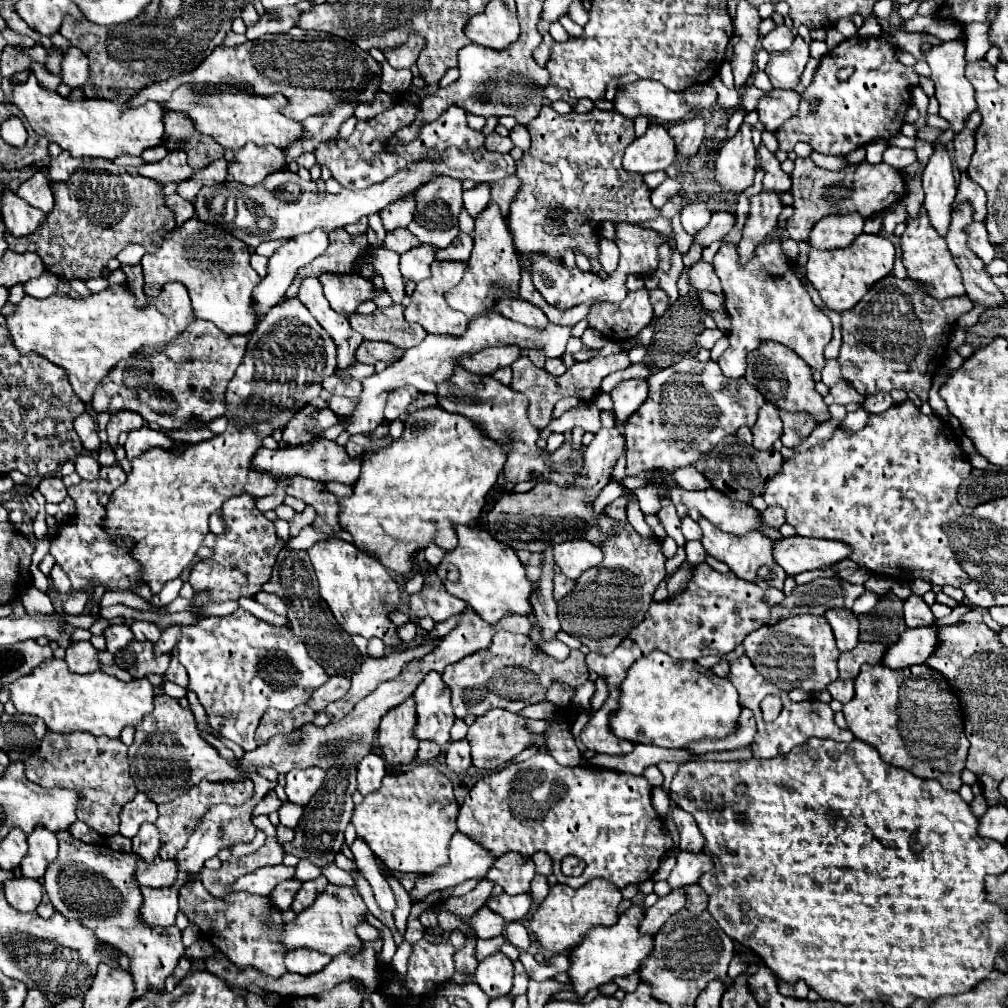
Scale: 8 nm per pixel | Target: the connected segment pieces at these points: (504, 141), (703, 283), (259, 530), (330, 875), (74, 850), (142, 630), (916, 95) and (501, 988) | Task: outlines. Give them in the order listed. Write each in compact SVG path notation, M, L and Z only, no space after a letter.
M490 134L490 136L486 138L484 146L490 148L490 150L498 150L498 152L510 152L510 150L514 148L512 140L510 140L508 136L500 136L500 134Z
M700 260L688 270L688 284L698 290L698 292L712 292L712 294L722 294L722 286L718 276L714 276L714 268Z
M234 496L222 504L220 514L226 522L226 530L216 536L212 558L194 564L190 586L194 592L208 592L212 602L238 600L242 596L254 598L262 590L262 584L270 580L272 566L286 542L278 538L274 522L256 508L256 496Z
M328 864L326 868L322 868L322 874L328 878L328 882L332 882L336 886L348 886L350 884L350 888L356 888L354 878L348 872L340 870L336 864Z
M58 832L56 836L60 842L60 852L44 874L44 890L56 912L70 920L78 920L102 942L116 946L130 958L134 964L134 968L128 970L134 980L134 998L142 998L150 992L162 994L166 976L172 974L186 948L176 926L146 928L138 920L138 904L142 904L142 894L140 886L134 884L132 878L138 856L132 852L114 852L106 844L84 844L68 832Z
M136 620L130 628L132 628L136 640L140 640L140 642L152 642L152 644L158 642L160 630L152 622L140 622L140 620Z
M920 87L913 88L912 90L912 103L918 109L920 117L916 121L919 124L919 128L924 127L926 123L927 108L929 104L929 97L926 96L924 91Z
M494 952L478 964L474 978L488 998L506 996L512 990L512 962L502 952Z

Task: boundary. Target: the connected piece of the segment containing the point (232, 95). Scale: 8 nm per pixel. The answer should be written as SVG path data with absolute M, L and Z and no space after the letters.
M198 84L194 88L184 86L178 92L172 93L165 106L168 112L188 116L198 132L212 136L224 150L238 150L248 142L254 142L258 146L272 144L276 148L286 148L302 134L300 122L282 116L280 108L286 106L286 98L282 94L260 96L250 92L248 84Z

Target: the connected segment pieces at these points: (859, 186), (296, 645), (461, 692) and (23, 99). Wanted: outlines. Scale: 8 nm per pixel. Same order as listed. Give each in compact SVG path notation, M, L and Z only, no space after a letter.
M796 158L792 172L792 208L794 214L786 220L788 236L796 242L806 240L810 234L810 228L826 218L828 214L854 214L858 212L862 218L872 218L872 214L882 212L884 208L890 208L894 202L898 202L904 196L904 178L898 170L890 168L888 164L868 164L862 162L860 166L848 166L840 172L824 170L814 166L810 158Z
M238 608L230 616L212 616L200 620L200 624L182 626L182 638L174 646L172 656L178 658L178 662L186 668L190 678L186 690L198 696L200 704L206 710L208 724L244 750L254 750L258 746L254 740L254 732L268 708L294 710L296 706L306 704L310 694L328 680L328 674L316 664L316 660L310 658L304 642L292 632L290 626L268 624L252 616L244 608Z
M496 632L494 642L486 652L476 652L462 658L458 664L450 664L444 670L442 682L452 692L452 708L456 718L468 714L484 716L490 708L504 708L520 712L524 706L542 702L546 688L558 680L572 688L582 686L588 680L588 666L580 650L572 650L564 662L558 662L545 654L529 636L518 636L510 632Z
M34 74L20 84L14 86L14 104L26 116L30 128L40 136L52 142L52 128L54 128L54 142L68 150L74 158L108 158L114 160L118 156L142 156L146 148L154 148L166 142L164 134L164 112L162 108L152 102L148 106L128 106L116 104L108 100L86 100L86 104L70 102L68 98L50 92L38 84Z

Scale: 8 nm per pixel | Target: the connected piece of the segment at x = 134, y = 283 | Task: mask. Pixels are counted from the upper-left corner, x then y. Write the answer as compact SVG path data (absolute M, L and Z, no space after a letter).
M136 264L136 266L126 266L122 268L124 274L126 274L126 282L130 286L130 290L134 292L136 296L136 306L138 308L144 308L146 306L146 294L142 290L142 266Z

